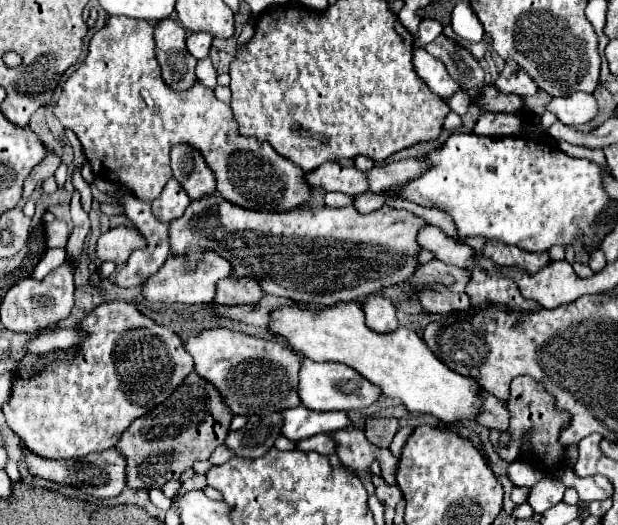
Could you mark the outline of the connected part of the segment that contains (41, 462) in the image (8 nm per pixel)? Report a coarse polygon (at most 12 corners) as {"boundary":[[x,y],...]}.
{"boundary":[[116,447],[68,459],[24,449],[34,477],[112,499],[126,485],[126,457]]}

